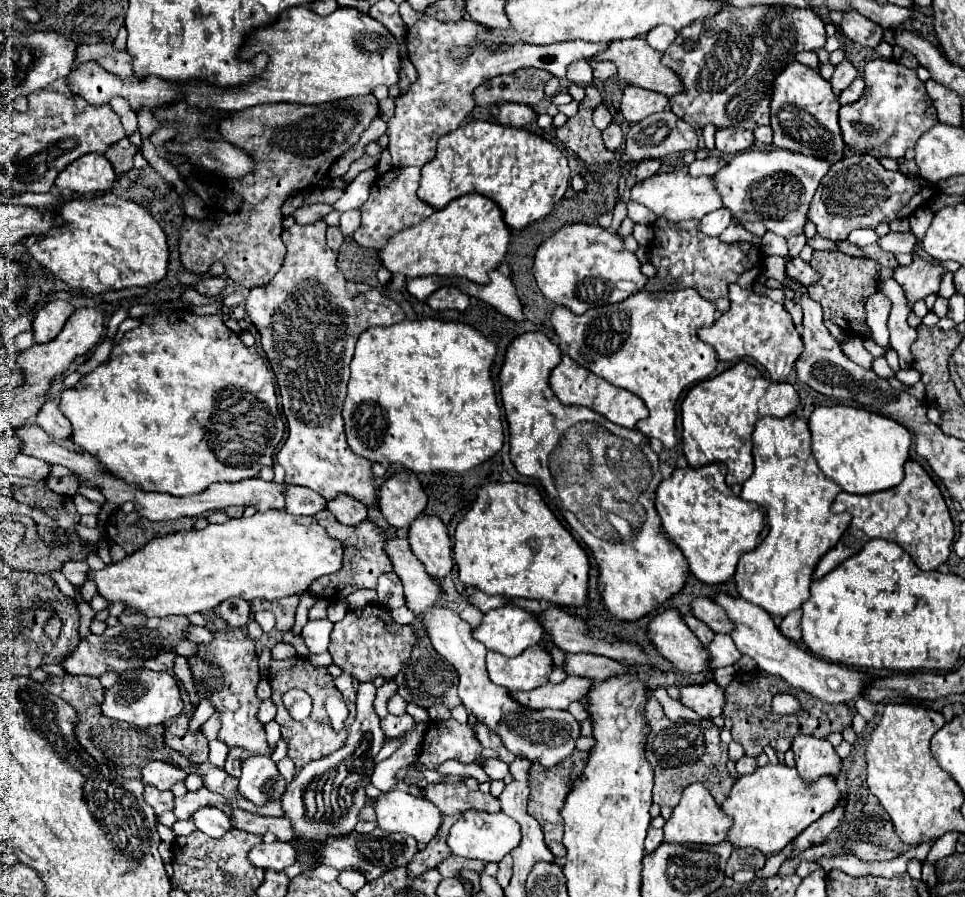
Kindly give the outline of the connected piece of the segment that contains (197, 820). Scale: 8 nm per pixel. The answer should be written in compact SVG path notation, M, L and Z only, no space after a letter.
M204 806L198 812L194 812L192 820L194 820L196 830L204 832L210 838L220 838L220 836L224 836L228 832L228 828L232 828L226 814L222 810L212 808L212 806Z

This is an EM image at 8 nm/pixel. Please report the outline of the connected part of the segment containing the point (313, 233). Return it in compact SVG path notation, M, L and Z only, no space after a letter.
M322 220L308 226L292 226L282 232L282 242L286 246L286 258L276 278L262 288L250 290L244 308L262 336L262 348L268 362L276 374L276 384L282 398L282 412L288 420L288 440L280 448L276 460L286 470L286 484L306 486L318 492L326 500L334 500L340 494L348 494L364 506L378 504L378 488L374 484L372 462L356 456L344 434L342 404L346 398L346 382L350 376L350 360L354 356L354 346L362 330L368 326L390 326L404 320L404 310L388 300L376 288L364 283L348 282L336 266L338 252L330 250L326 244L326 224Z

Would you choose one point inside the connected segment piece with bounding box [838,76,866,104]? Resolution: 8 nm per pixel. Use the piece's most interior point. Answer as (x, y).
(855, 91)

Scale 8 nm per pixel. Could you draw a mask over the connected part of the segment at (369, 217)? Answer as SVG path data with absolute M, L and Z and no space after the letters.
M414 166L390 168L386 174L380 174L372 182L370 196L360 208L360 226L354 232L354 240L362 248L378 250L398 230L404 230L408 226L422 222L424 218L428 218L434 212L434 208L416 196L418 184L420 184L420 168L414 168Z

